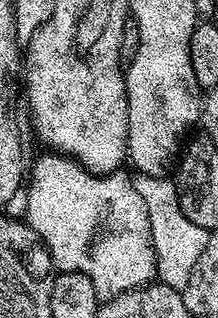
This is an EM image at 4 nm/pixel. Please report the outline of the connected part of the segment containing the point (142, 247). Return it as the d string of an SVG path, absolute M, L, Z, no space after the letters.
M52 154L56 156L42 156L34 165L29 165L28 168L28 187L25 189L24 197L26 196L26 216L24 216L25 223L29 224L33 232L38 236L39 240L46 245L48 251L50 251L50 263L53 265L58 272L79 272L84 274L88 278L92 278L92 286L96 286L96 294L98 295L99 301L105 302L107 300L114 300L120 294L125 292L131 292L134 288L145 288L147 284L151 283L157 277L158 271L156 270L156 254L154 253L154 247L152 246L152 226L148 222L148 209L144 207L144 202L140 198L140 194L136 194L136 186L134 185L133 179L128 175L125 176L125 171L119 170L117 172L107 172L104 178L101 175L90 172L89 169L85 168L78 162L78 160L71 158L66 154Z

